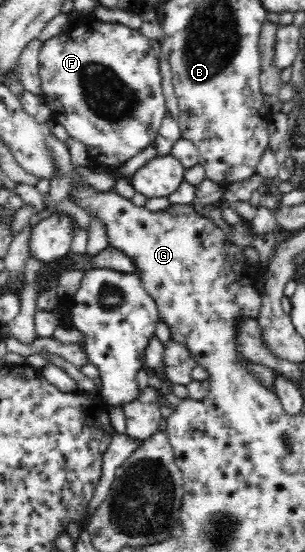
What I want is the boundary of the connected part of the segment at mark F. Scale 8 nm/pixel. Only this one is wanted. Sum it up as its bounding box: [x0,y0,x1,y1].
[38,20,166,166]

